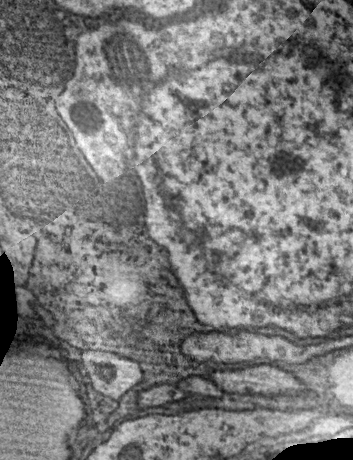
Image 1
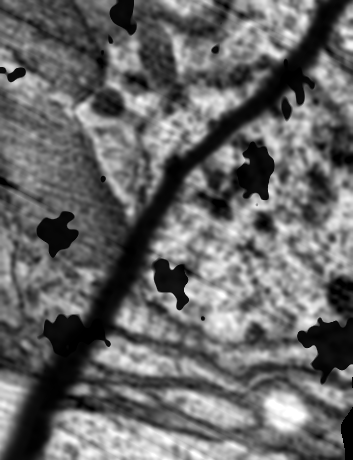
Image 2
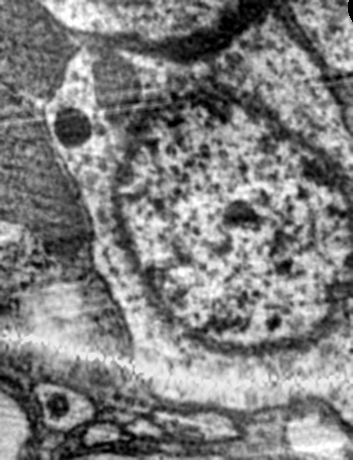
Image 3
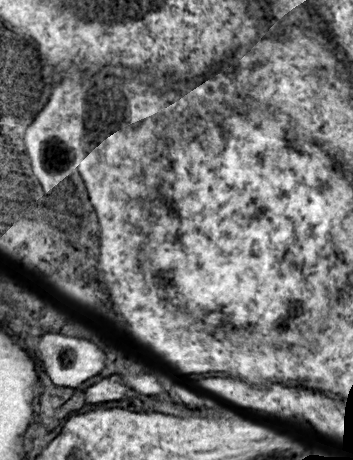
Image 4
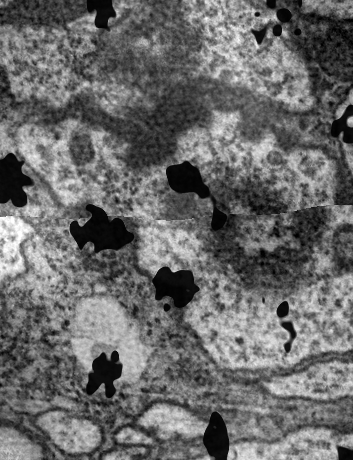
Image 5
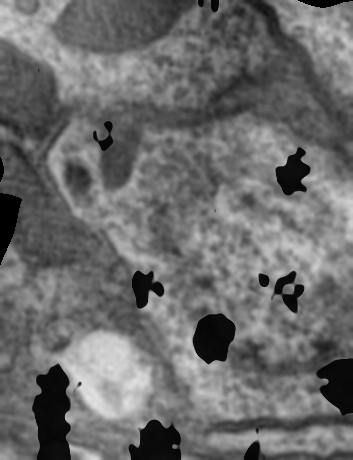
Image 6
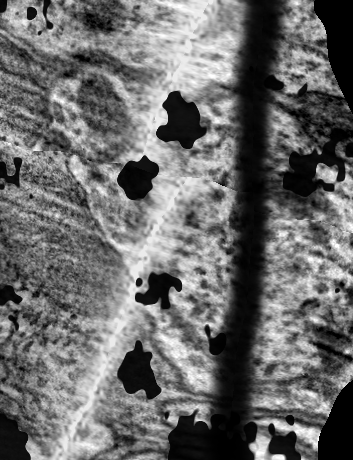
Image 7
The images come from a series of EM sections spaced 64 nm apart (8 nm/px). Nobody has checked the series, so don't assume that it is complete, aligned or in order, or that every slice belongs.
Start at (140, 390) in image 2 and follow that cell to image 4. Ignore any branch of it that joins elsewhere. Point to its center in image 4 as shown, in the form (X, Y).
(146, 384)

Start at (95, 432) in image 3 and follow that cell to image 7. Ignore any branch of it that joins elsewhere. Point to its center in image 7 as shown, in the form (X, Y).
(147, 459)

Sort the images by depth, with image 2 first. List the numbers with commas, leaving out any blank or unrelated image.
2, 7, 1, 3, 4, 6, 5

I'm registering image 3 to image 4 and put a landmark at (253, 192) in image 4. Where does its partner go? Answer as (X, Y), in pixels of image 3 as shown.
(237, 194)

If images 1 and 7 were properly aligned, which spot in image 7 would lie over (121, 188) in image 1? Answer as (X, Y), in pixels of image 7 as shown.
(104, 273)

